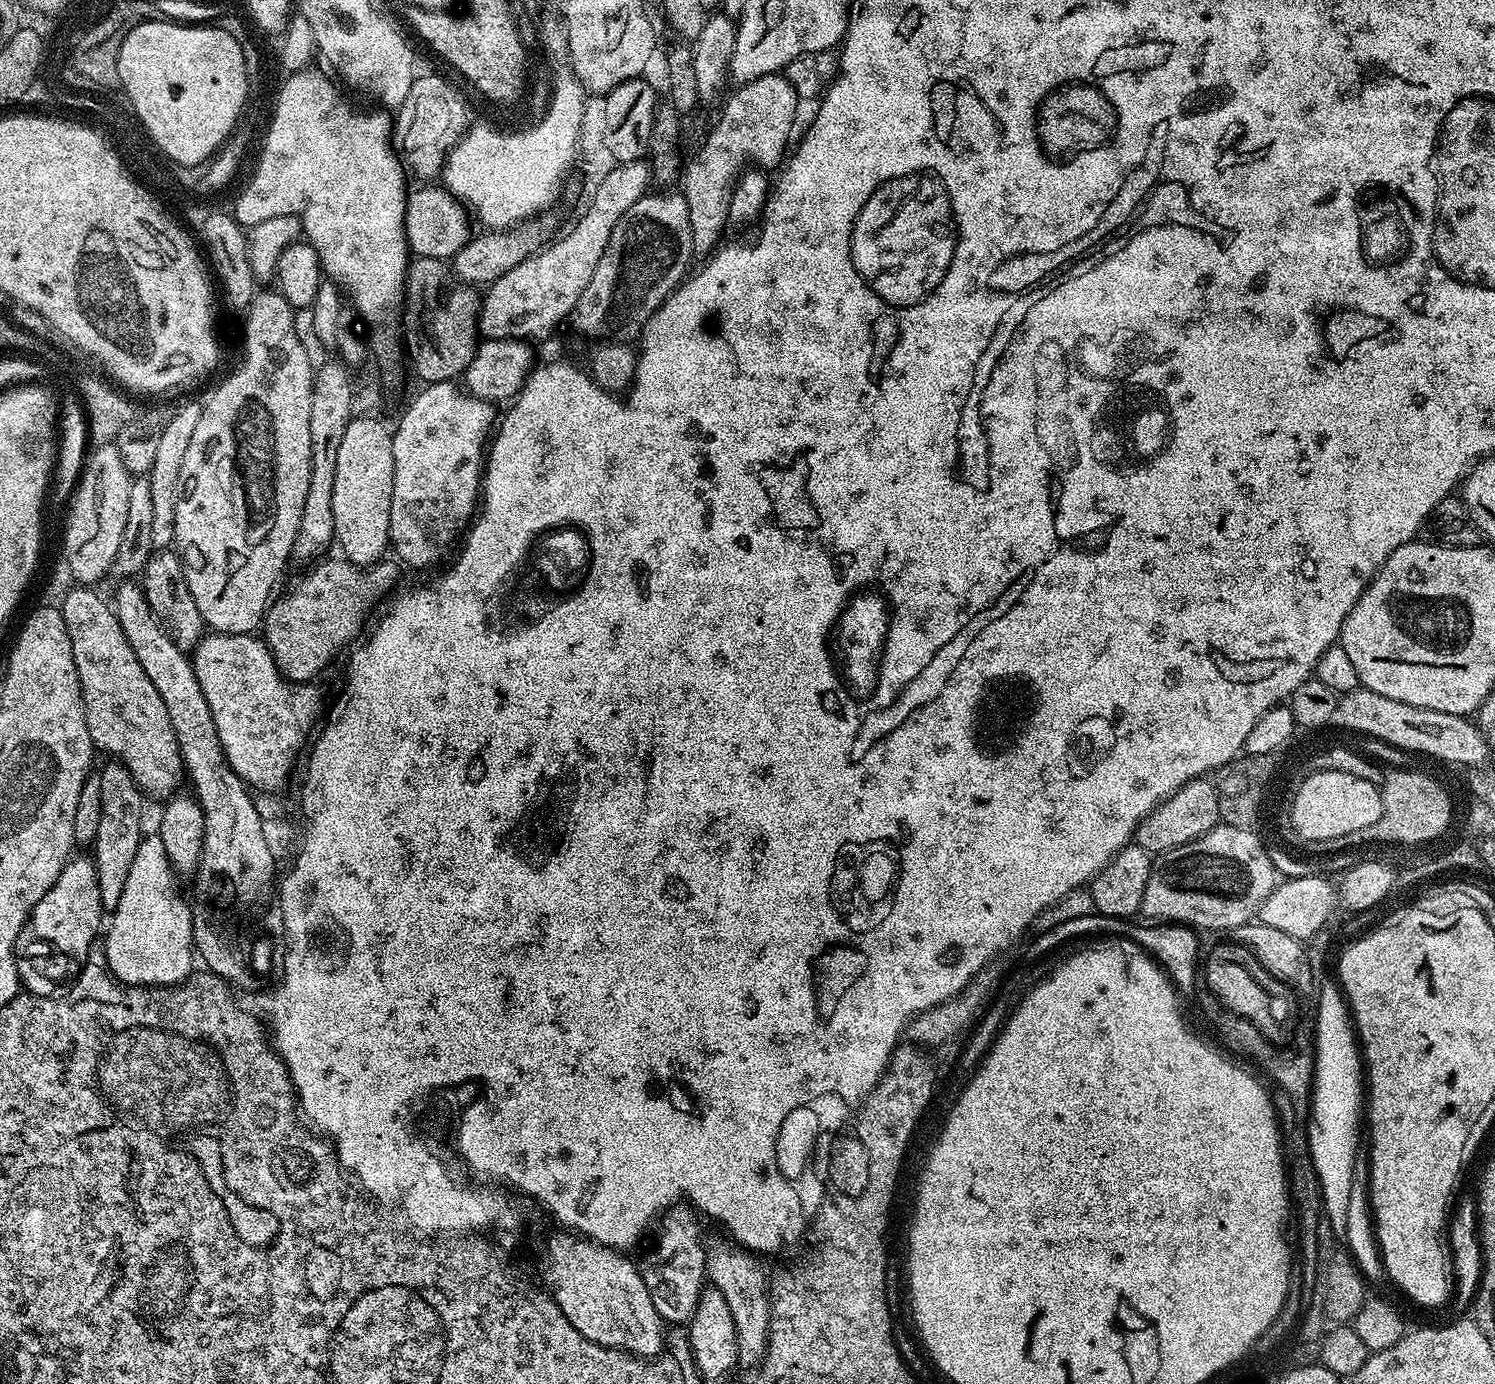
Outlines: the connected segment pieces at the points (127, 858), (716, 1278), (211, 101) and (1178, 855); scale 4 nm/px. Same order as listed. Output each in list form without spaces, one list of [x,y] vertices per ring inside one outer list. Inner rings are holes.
[[[115,758],[107,762],[109,764],[98,772],[98,779],[102,782],[102,822],[98,822],[94,859],[98,874],[98,890],[102,894],[100,905],[105,910],[113,910],[118,906],[127,874],[130,873],[130,866],[134,863],[134,856],[138,853],[140,841],[146,832],[144,830],[146,797],[124,764]]]
[[[735,1243],[716,1244],[706,1252],[708,1262],[707,1279],[722,1292],[733,1315],[737,1330],[739,1359],[745,1364],[755,1365],[763,1357],[768,1346],[768,1321],[772,1315],[770,1284],[766,1279],[766,1268],[747,1248]]]
[[[148,18],[142,24],[133,24],[123,33],[118,54],[118,74],[121,86],[133,104],[136,116],[144,116],[152,137],[177,160],[198,158],[214,146],[218,134],[226,130],[234,109],[240,107],[244,92],[244,69],[240,64],[240,51],[234,50],[232,32],[223,27],[193,26],[191,23],[173,22],[165,18]]]
[[[1222,822],[1202,838],[1194,838],[1194,842],[1159,853],[1153,859],[1140,912],[1156,922],[1175,922],[1196,930],[1237,928],[1259,913],[1277,883],[1278,873],[1262,842],[1240,832],[1238,826]]]

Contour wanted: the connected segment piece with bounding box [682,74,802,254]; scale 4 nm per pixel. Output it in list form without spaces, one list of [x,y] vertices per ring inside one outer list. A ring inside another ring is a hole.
[[[784,74],[763,76],[735,90],[737,92],[725,102],[712,133],[705,138],[696,157],[682,168],[682,191],[688,207],[692,250],[696,254],[711,253],[721,243],[724,224],[729,223],[728,211],[736,177],[749,166],[769,170],[781,163],[796,124],[796,107],[802,104]]]

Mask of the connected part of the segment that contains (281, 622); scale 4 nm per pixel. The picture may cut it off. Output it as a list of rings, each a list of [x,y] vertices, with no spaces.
[[[343,558],[337,560],[321,559],[321,564],[313,563],[309,572],[304,572],[284,593],[281,591],[269,603],[264,613],[262,639],[272,652],[274,662],[287,680],[297,684],[307,684],[315,681],[316,675],[359,634],[365,631],[364,623],[372,612],[372,603],[379,596],[387,597],[393,591],[392,568],[385,562],[377,562],[367,570],[361,565],[352,564]]]

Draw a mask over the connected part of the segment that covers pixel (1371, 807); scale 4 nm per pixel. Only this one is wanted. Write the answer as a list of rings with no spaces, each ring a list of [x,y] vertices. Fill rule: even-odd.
[[[1318,772],[1308,775],[1298,786],[1292,799],[1290,823],[1302,838],[1339,838],[1378,822],[1383,809],[1384,798],[1381,789],[1365,779],[1348,773]]]

